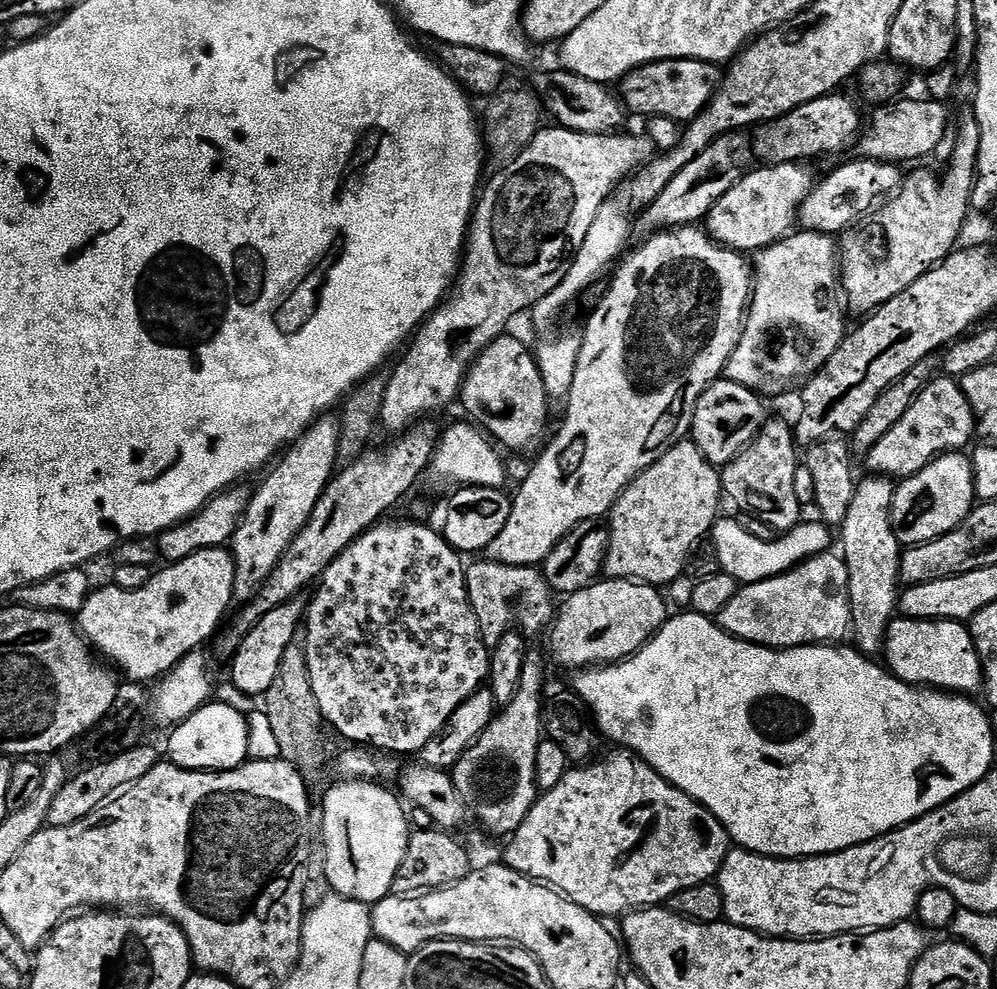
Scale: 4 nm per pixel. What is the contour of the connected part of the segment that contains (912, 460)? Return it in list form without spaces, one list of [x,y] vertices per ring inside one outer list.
[[[940,374],[920,391],[910,410],[902,414],[900,421],[894,422],[878,446],[868,452],[867,471],[889,478],[907,478],[918,474],[931,460],[945,452],[967,449],[975,436],[976,415],[960,388],[959,379]]]

